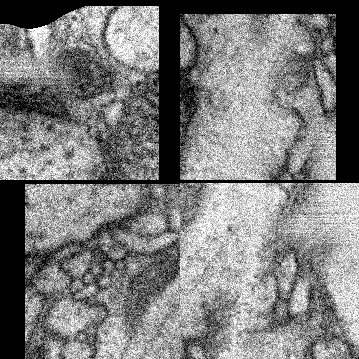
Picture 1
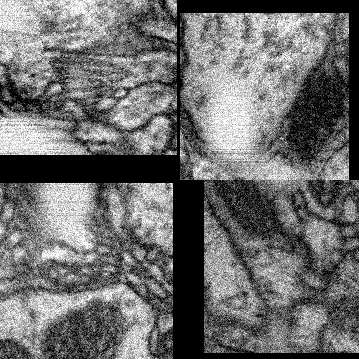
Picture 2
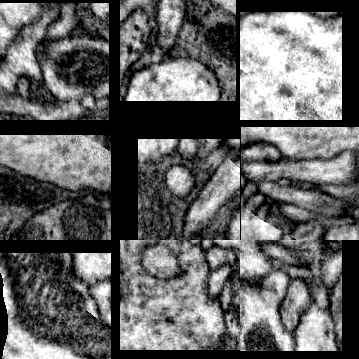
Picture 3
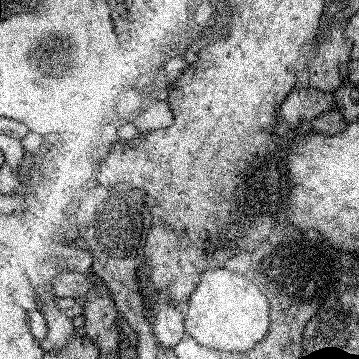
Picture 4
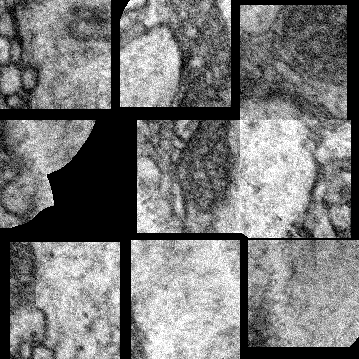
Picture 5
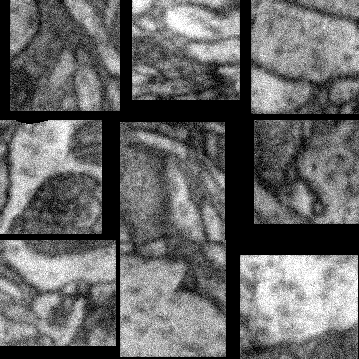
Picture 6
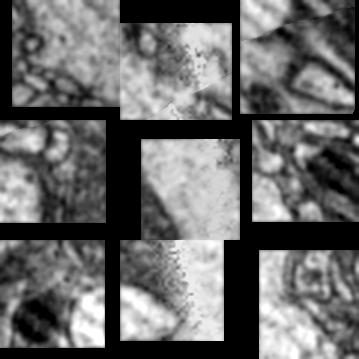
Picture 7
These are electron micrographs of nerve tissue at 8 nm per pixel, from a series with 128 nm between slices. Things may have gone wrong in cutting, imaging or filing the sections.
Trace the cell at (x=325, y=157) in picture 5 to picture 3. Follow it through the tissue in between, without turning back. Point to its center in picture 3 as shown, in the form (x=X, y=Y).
(x=337, y=239)

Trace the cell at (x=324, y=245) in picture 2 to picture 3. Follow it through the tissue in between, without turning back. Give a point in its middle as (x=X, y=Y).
(x=341, y=170)

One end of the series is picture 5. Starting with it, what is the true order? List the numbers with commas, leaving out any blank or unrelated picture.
5, 7, 1, 4, 2, 6, 3

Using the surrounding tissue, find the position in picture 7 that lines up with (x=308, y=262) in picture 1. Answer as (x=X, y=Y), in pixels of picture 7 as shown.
(x=216, y=95)

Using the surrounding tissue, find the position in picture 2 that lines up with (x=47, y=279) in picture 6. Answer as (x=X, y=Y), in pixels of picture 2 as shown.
(x=145, y=315)

